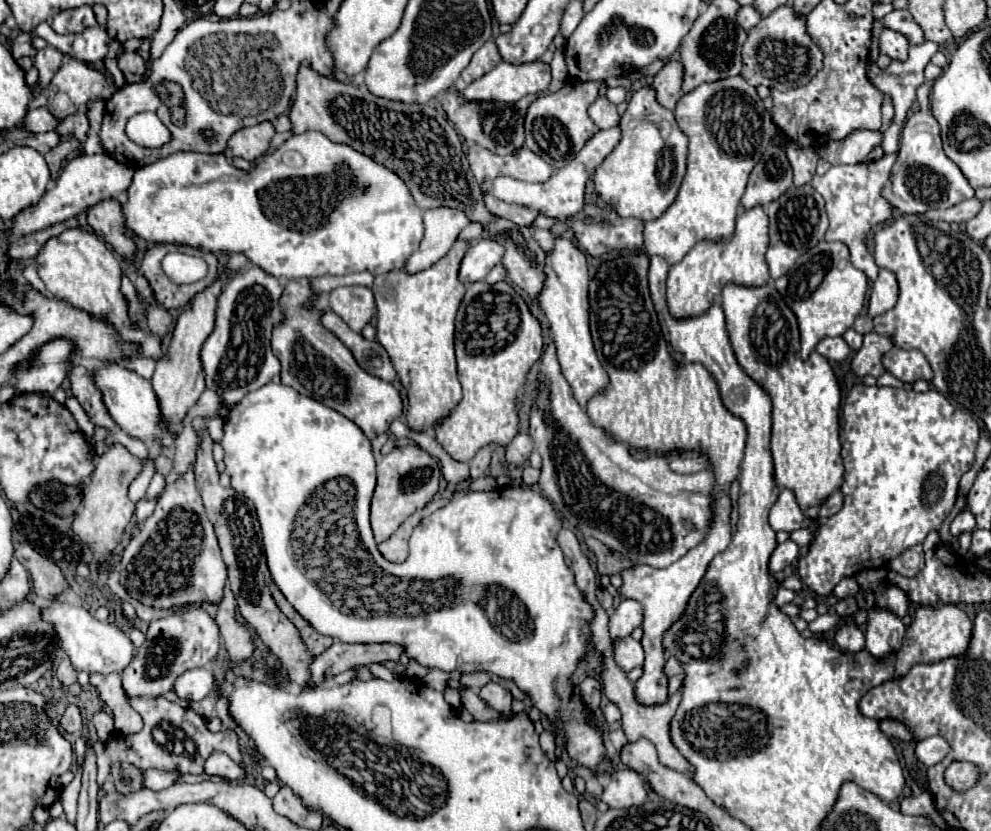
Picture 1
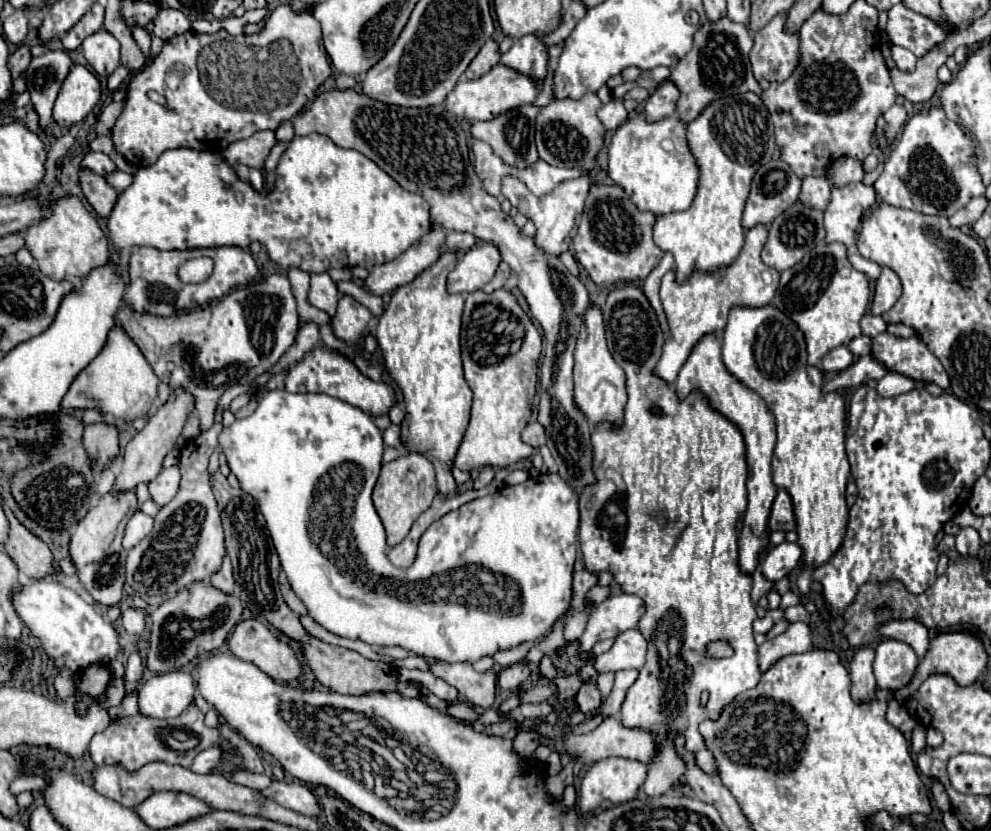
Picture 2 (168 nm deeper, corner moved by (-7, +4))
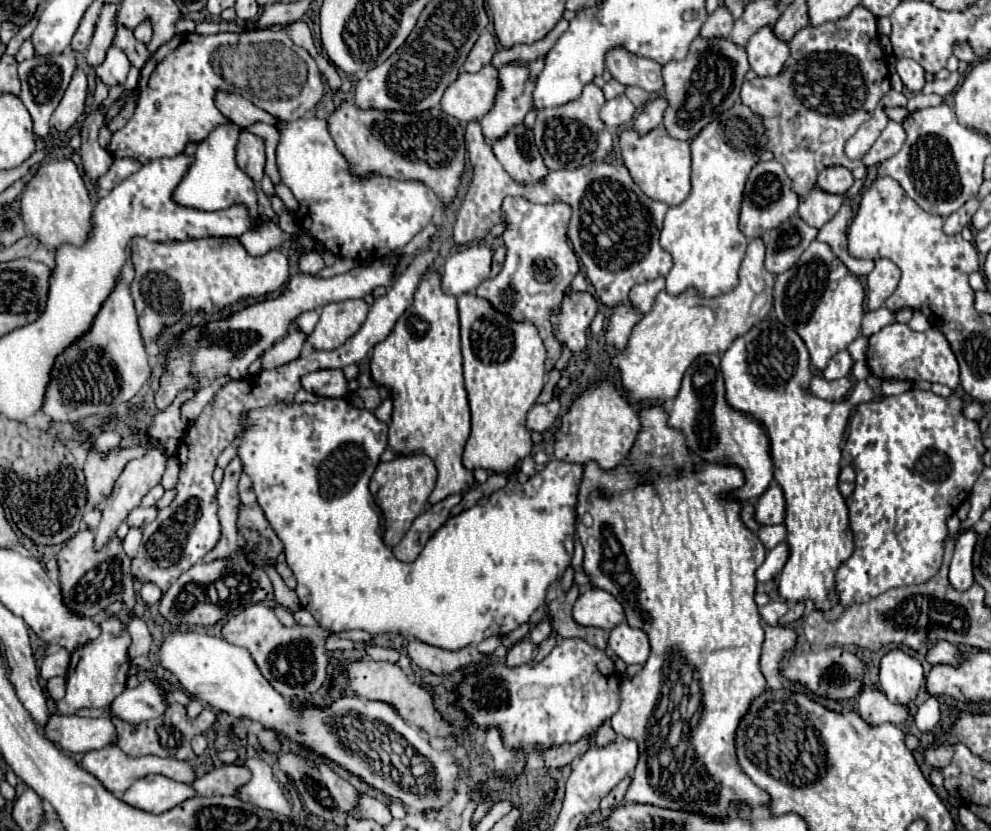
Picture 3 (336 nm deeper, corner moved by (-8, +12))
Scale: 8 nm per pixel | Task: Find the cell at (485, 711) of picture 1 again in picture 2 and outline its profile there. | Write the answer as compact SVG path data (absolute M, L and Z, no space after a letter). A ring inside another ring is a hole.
M435 662L431 666L431 672L439 678L443 678L447 684L455 686L459 694L469 700L471 704L489 710L495 702L495 680L497 676L489 670L485 674L479 674L473 670L471 664L441 664Z

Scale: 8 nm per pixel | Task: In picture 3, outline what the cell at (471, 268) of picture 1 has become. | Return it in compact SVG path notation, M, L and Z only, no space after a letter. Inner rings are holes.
M472 244L452 254L442 270L442 290L450 296L470 294L490 276L492 250L484 244Z

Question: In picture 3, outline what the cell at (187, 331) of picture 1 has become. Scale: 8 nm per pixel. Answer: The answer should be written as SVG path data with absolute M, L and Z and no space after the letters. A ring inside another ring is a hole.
M148 450L144 458L138 458L138 460L130 460L124 468L124 472L120 474L120 478L116 480L116 486L112 490L112 494L108 496L106 500L106 506L102 510L102 520L100 520L100 526L96 530L96 540L94 540L94 546L96 550L102 550L114 536L116 536L116 530L118 526L124 522L124 518L140 506L142 498L148 494L148 490L152 486L156 486L164 474L164 468L166 468L166 456L162 450Z

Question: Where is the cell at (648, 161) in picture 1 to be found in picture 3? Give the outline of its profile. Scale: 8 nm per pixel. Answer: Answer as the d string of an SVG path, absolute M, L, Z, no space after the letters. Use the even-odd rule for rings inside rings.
M656 128L646 136L638 136L634 130L626 130L620 134L620 148L632 180L652 200L678 206L688 198L690 194L690 144L688 142L670 138L664 128Z

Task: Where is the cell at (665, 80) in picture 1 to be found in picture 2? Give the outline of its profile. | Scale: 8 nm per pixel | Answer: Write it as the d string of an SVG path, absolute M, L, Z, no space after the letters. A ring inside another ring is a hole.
M671 80L661 82L655 92L645 100L645 114L647 120L655 122L667 116L675 116L675 102L679 100L679 90L675 90L675 86L671 86Z

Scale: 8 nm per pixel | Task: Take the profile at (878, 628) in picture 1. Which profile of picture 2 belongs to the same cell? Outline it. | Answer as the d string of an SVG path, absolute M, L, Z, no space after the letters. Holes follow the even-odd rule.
M883 638L877 644L877 654L873 662L877 686L891 690L905 686L911 680L917 664L919 658L907 642L895 638Z

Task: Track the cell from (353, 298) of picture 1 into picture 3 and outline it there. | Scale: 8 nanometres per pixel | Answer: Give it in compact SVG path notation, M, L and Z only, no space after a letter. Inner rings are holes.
M362 298L328 304L322 308L320 320L314 332L306 338L306 344L314 350L334 350L360 330L366 314L368 304Z

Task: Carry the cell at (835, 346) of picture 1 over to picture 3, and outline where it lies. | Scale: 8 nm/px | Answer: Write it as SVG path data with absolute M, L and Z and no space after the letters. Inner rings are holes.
M844 350L844 352L838 352L830 362L828 362L828 368L824 370L824 378L826 380L836 380L836 378L844 378L844 376L850 376L852 372L852 358L850 354Z

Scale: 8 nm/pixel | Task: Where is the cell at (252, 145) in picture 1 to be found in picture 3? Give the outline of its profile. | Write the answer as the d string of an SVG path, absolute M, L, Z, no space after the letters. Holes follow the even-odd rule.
M240 132L238 146L236 146L236 162L238 168L248 174L256 184L260 184L264 176L264 140L250 134L250 132Z

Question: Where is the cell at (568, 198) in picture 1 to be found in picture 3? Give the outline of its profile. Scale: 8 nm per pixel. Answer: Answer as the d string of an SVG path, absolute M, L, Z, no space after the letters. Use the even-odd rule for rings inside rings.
M510 196L504 200L502 210L506 216L506 230L502 234L508 250L506 260L496 278L488 278L476 288L476 296L488 300L492 308L504 312L508 318L512 318L512 322L532 322L538 328L540 338L546 344L545 366L550 373L562 354L562 344L556 338L550 318L554 312L558 312L564 292L580 270L578 258L566 238L570 206L564 202L540 206L530 204L524 198Z

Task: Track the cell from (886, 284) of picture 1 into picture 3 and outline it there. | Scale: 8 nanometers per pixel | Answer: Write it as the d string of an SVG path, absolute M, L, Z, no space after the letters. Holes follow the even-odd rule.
M876 260L874 270L868 274L868 308L878 310L886 298L896 290L900 270L890 260Z

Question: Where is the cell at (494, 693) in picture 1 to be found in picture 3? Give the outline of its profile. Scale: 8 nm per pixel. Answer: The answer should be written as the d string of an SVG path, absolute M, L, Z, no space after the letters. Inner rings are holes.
M524 638L510 648L506 662L508 662L508 666L518 666L518 664L530 662L534 656L536 656L536 644L530 638Z

